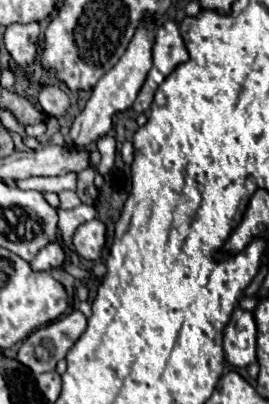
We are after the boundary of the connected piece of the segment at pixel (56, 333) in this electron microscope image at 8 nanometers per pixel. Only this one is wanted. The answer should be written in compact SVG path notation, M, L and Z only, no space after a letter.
M72 311L58 321L34 331L20 347L18 361L30 367L36 375L54 371L56 363L66 357L70 347L86 331L86 317L80 311Z

